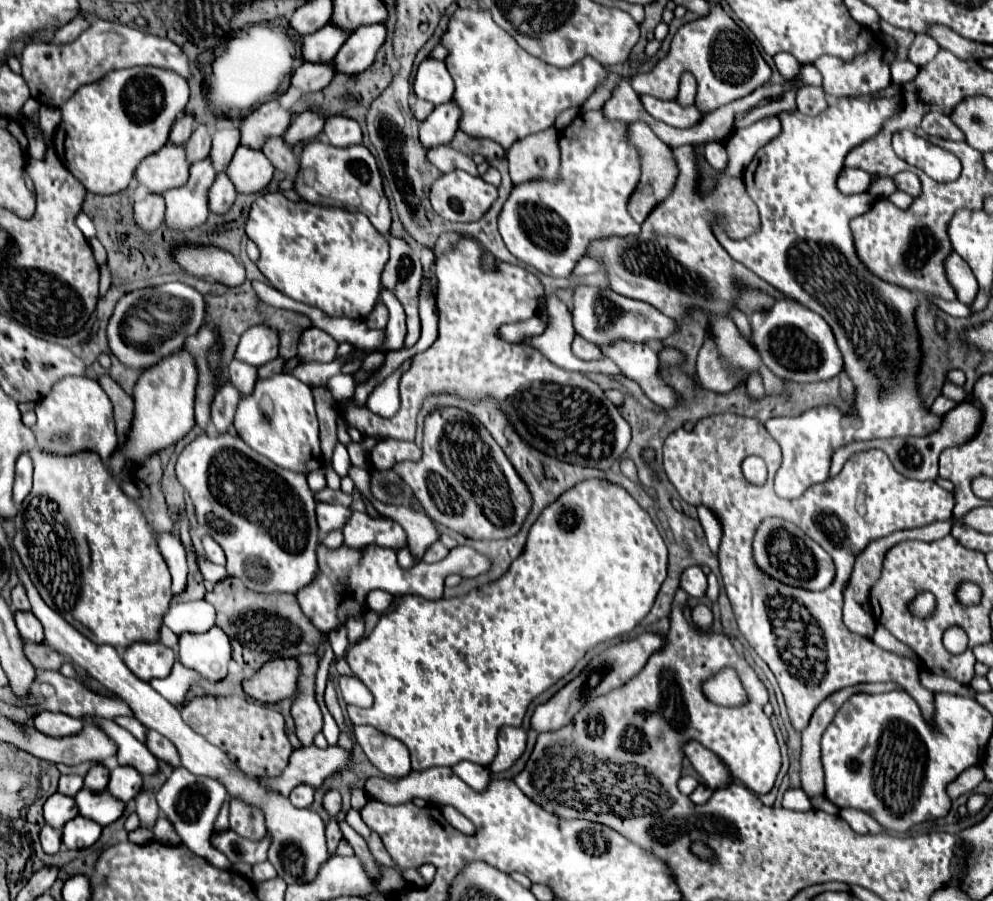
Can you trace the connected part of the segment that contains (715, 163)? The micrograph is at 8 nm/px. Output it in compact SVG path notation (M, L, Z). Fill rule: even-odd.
M715 141L705 143L705 147L703 147L703 157L705 157L705 161L707 161L715 171L725 171L725 167L727 167L727 151L725 151L725 147L723 147L721 143L715 143Z

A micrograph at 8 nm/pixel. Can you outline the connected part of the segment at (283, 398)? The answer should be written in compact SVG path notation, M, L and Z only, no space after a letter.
M289 373L257 381L253 393L247 395L237 407L235 429L251 449L283 469L309 473L321 465L323 457L319 449L319 423L311 387Z

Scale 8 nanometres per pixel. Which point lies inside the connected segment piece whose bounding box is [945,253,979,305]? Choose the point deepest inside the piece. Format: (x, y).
(959, 273)

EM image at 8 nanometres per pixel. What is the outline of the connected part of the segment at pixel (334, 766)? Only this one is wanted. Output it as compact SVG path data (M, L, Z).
M301 747L293 751L289 765L285 771L275 777L275 779L263 779L265 787L273 787L273 791L279 791L281 795L289 795L291 789L299 783L307 783L311 787L321 787L323 781L337 773L347 761L351 753L345 753L341 747L327 747L327 749L317 749L317 747Z

